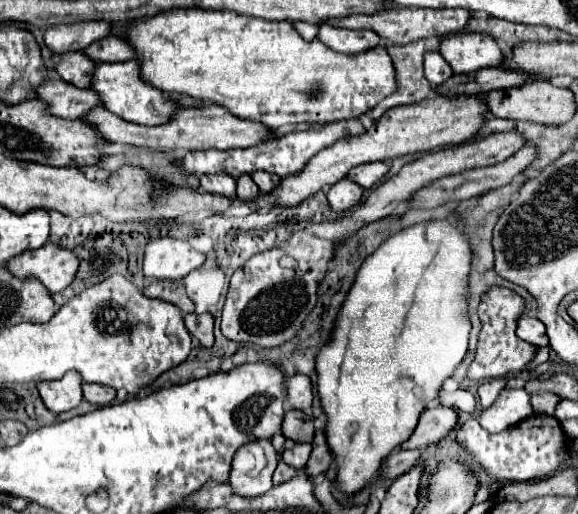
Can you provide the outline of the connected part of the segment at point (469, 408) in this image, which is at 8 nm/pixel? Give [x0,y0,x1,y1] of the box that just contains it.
[439,390,477,414]

